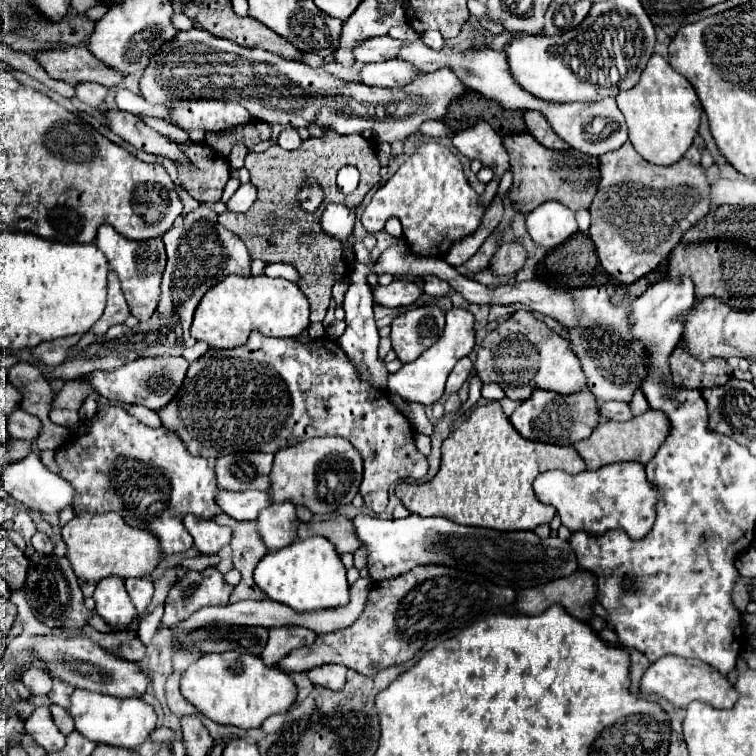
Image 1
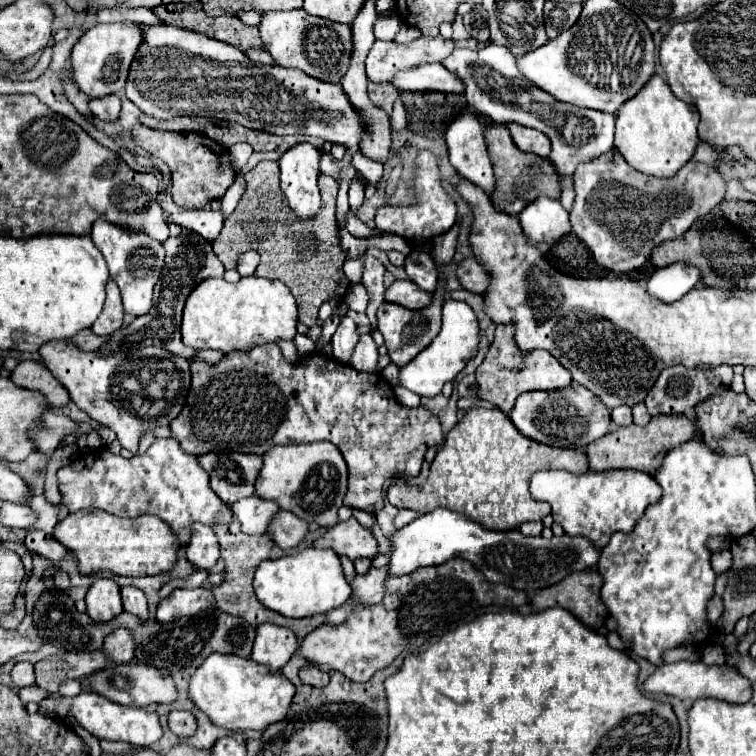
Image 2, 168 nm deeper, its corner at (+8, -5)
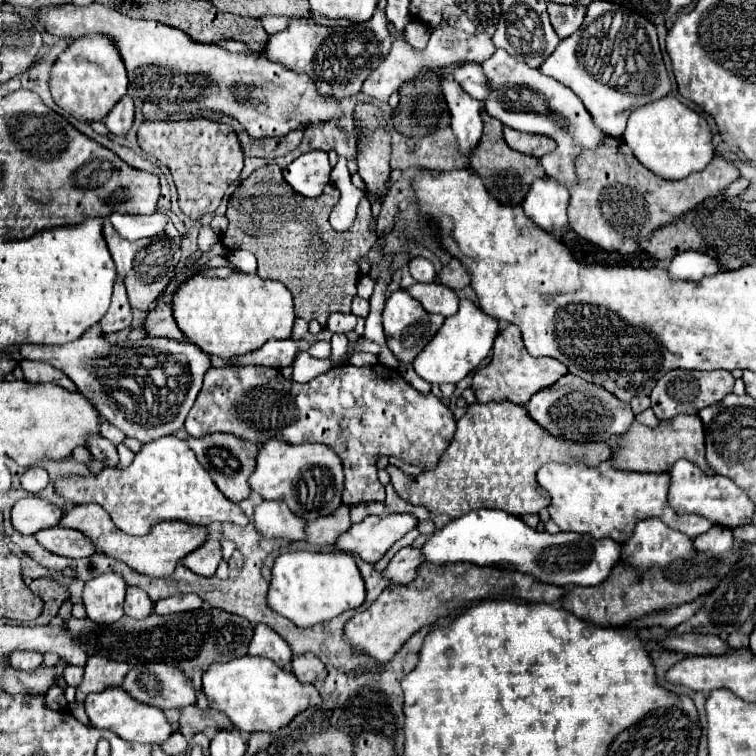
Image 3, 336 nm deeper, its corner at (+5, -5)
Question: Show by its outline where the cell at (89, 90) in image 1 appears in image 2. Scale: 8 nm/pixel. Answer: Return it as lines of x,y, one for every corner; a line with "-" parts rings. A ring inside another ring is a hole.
116,95
90,99
90,111
102,121
108,121
108,123
118,121
118,117
120,117
120,99

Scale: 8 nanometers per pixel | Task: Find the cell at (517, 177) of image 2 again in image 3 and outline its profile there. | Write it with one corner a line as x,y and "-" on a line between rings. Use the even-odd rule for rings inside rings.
483,111
483,123
485,123
485,131
483,137
475,149
475,153
471,155
471,167
477,171
477,175
483,179
487,191
501,203
507,205
521,205
531,183
535,179
545,179
543,167
539,163
539,159
531,157
531,155
523,155
515,149
511,149
505,139
503,139
503,123
489,117

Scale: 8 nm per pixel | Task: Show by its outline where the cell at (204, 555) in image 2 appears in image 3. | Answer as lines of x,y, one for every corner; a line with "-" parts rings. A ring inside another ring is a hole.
207,537
207,541
201,547
197,547
191,555
187,555
183,559
185,567
189,567
193,573
205,575
205,577
215,575
219,563
221,563
221,545
213,537

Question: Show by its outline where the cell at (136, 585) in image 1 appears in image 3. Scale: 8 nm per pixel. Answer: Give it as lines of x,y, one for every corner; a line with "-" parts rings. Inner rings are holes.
127,587
127,597
125,597
125,615
133,619
143,619
153,611
153,603
147,597
147,593
139,587

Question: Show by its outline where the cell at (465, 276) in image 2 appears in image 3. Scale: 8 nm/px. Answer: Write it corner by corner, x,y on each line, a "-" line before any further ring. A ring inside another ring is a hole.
451,259
451,263
445,265
443,271
437,275
437,283
447,285
449,289
463,289
471,285
471,273
459,259

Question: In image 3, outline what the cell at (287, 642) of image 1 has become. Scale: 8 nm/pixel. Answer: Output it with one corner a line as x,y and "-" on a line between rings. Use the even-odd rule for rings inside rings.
259,623
255,627
255,635
253,635
251,645
249,645
249,655
269,657
279,667
289,665
293,659
293,651
287,645
287,641
265,623

